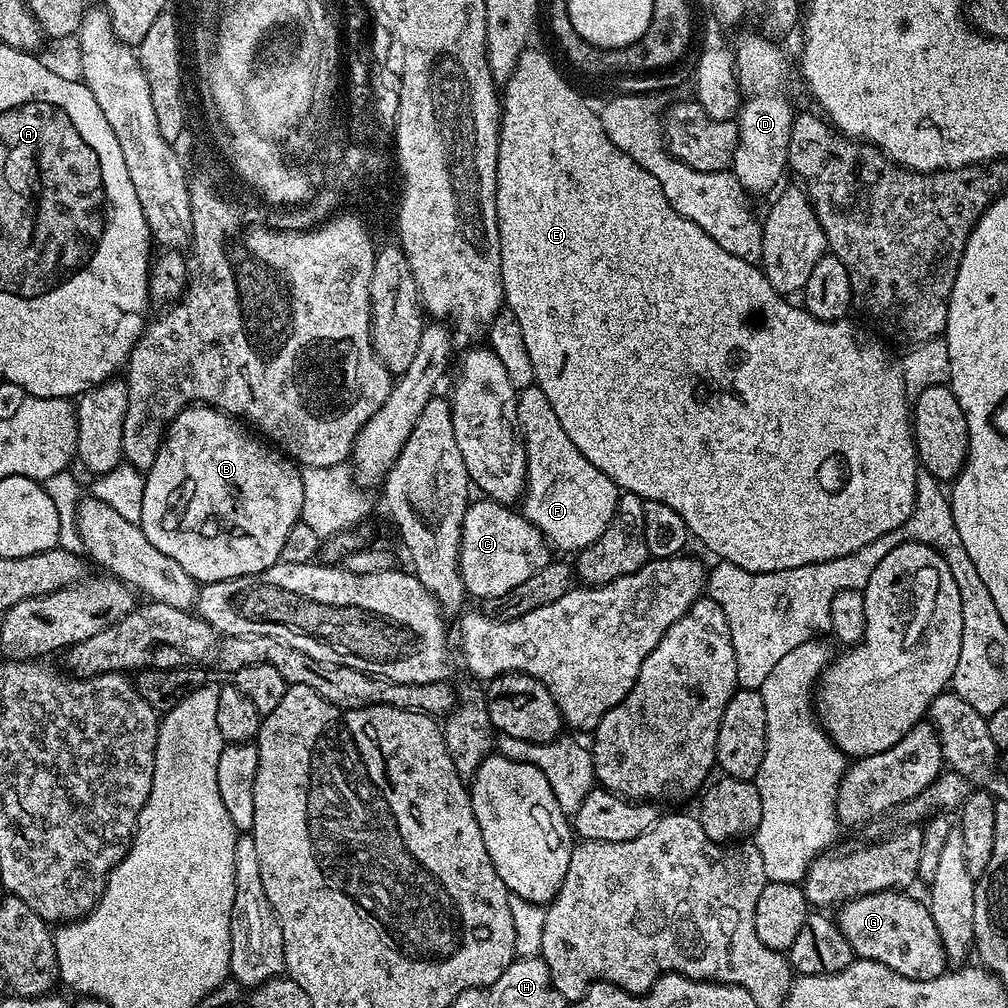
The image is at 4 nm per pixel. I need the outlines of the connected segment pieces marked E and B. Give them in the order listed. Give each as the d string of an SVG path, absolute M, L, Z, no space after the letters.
M526 50L518 58L514 70L510 74L507 84L502 88L502 111L500 114L500 145L498 146L498 166L496 167L496 217L498 218L498 238L500 239L500 253L502 254L502 286L504 287L504 302L507 311L518 318L518 326L522 326L522 338L526 338L526 351L530 353L530 362L534 366L536 375L535 384L540 387L542 394L546 394L550 406L554 406L554 414L558 414L558 422L562 422L562 430L570 434L570 442L606 474L616 484L616 487L626 491L638 494L646 500L662 502L670 506L670 510L675 510L682 514L682 522L686 522L689 533L696 536L716 555L723 563L733 564L742 570L751 572L777 572L778 570L794 570L798 566L807 564L817 564L826 562L834 558L842 558L846 554L854 554L854 550L862 550L862 546L870 546L878 538L886 534L903 529L904 524L910 518L914 510L914 498L916 497L916 473L918 471L918 461L916 459L916 442L912 434L912 422L910 419L910 397L899 363L871 336L870 333L864 332L860 340L856 337L856 328L851 324L851 319L843 320L819 320L814 318L803 307L795 308L792 304L787 304L785 297L770 286L770 282L765 278L763 271L753 261L743 260L730 250L722 250L702 226L690 222L662 194L662 186L650 170L638 166L630 154L618 150L614 142L606 134L602 126L597 109L591 108L570 85L564 81L562 73L556 69L556 64L544 52L532 52Z
M207 404L183 408L168 425L154 458L154 466L147 468L144 476L140 529L157 550L174 558L174 562L178 562L178 566L182 566L182 570L186 570L186 574L193 576L201 585L253 576L274 566L282 554L282 545L286 543L290 526L301 520L301 469L243 426L237 417L210 408Z

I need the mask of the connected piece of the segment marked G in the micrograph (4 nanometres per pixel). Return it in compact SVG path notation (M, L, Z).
M885 890L847 900L838 908L840 929L859 959L882 962L882 966L890 966L890 970L898 970L898 974L906 974L906 978L938 978L946 971L938 926L934 926L934 918L930 918L927 903L920 901L919 904L908 894L904 890Z

